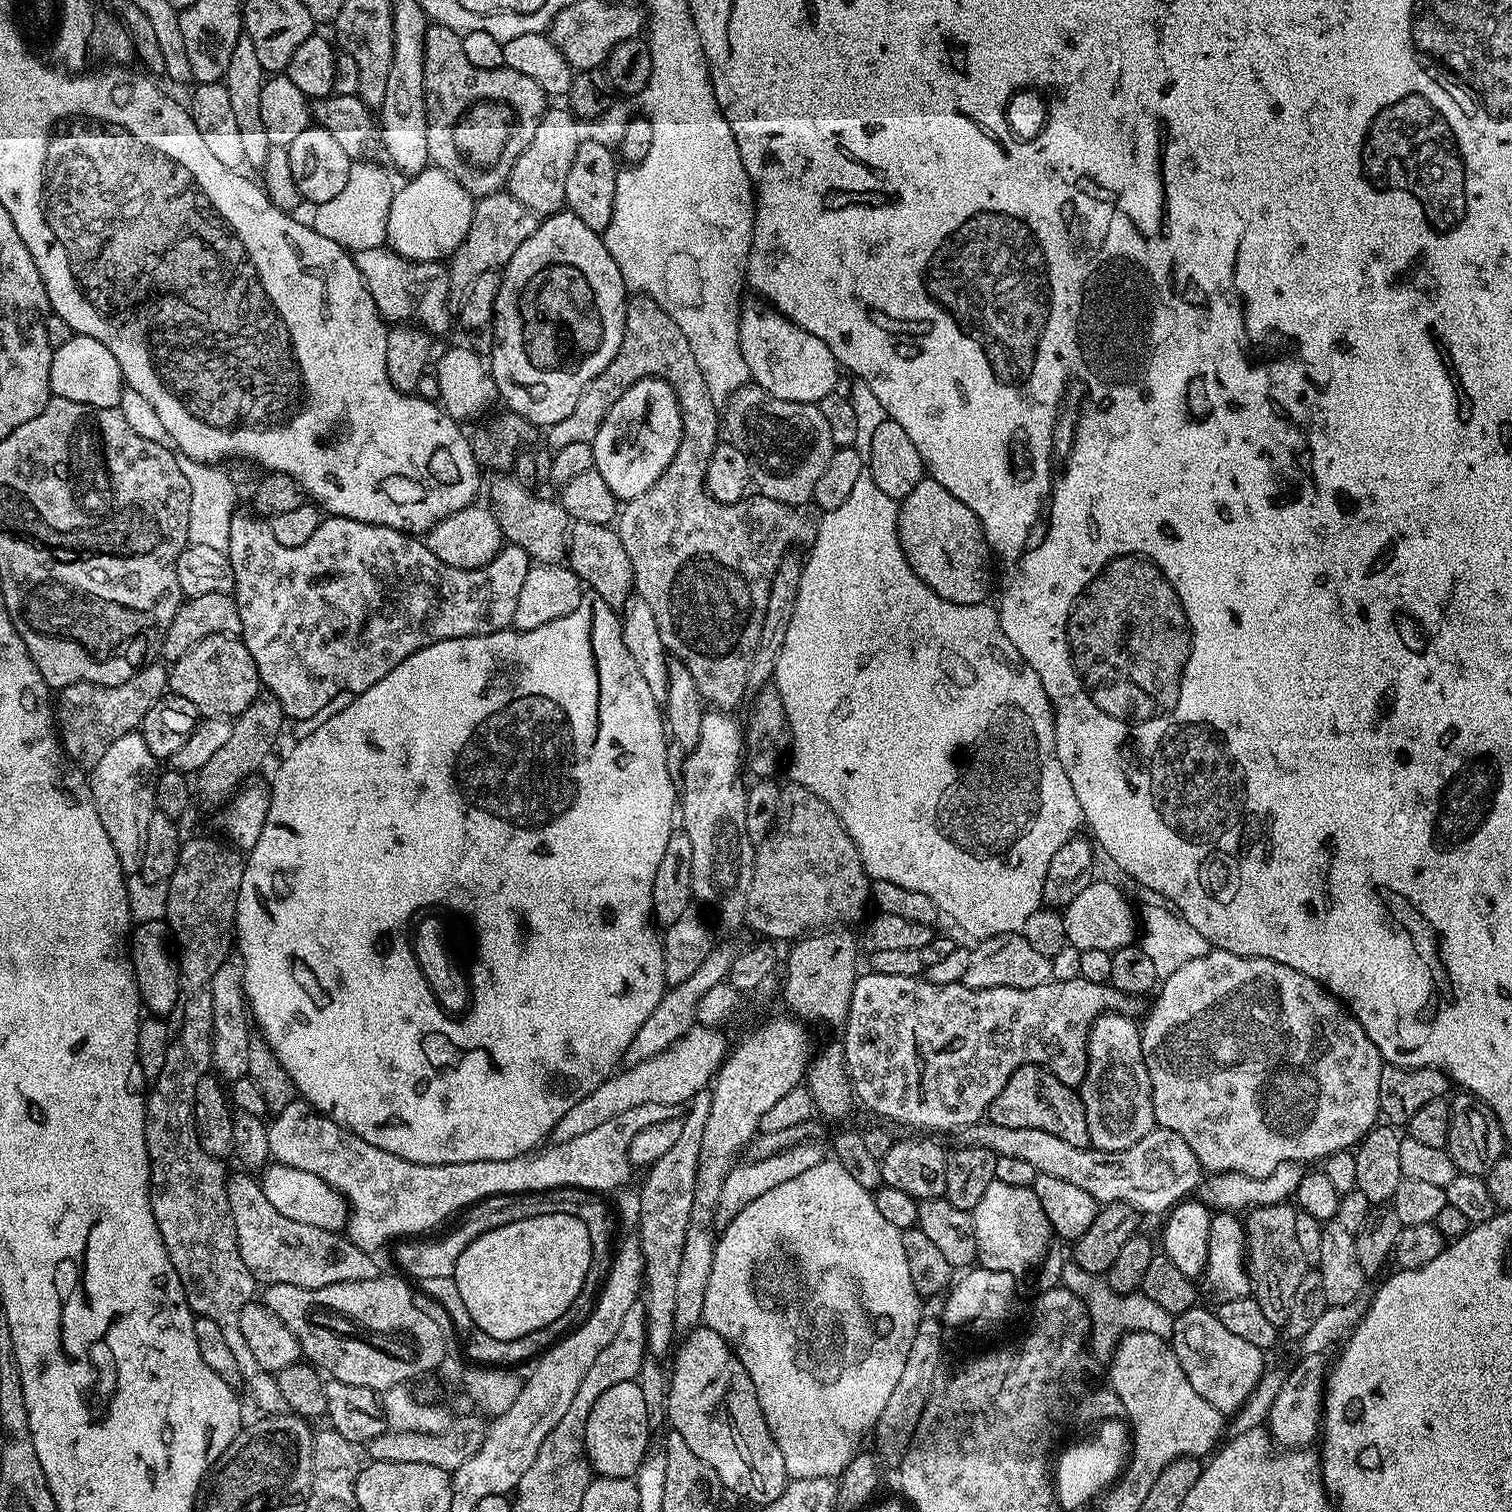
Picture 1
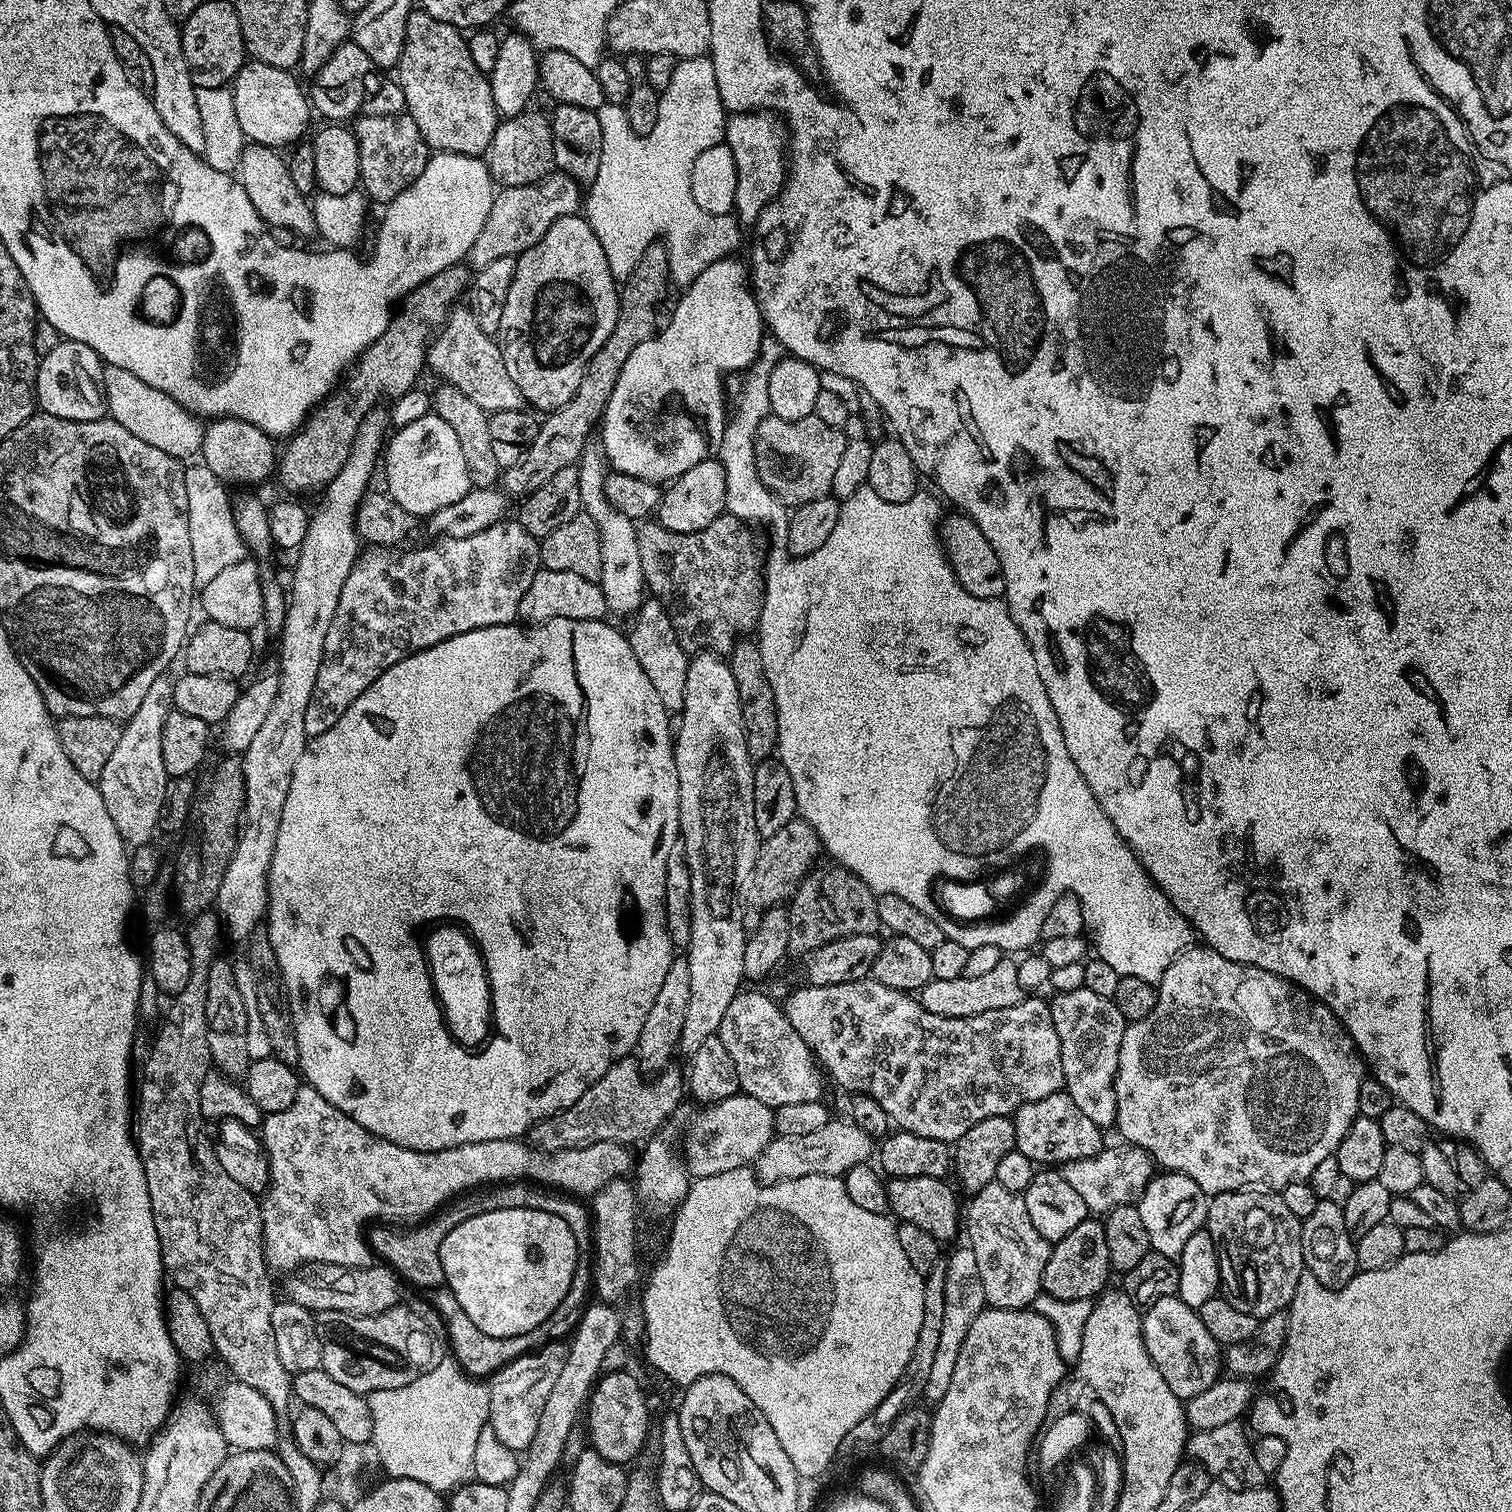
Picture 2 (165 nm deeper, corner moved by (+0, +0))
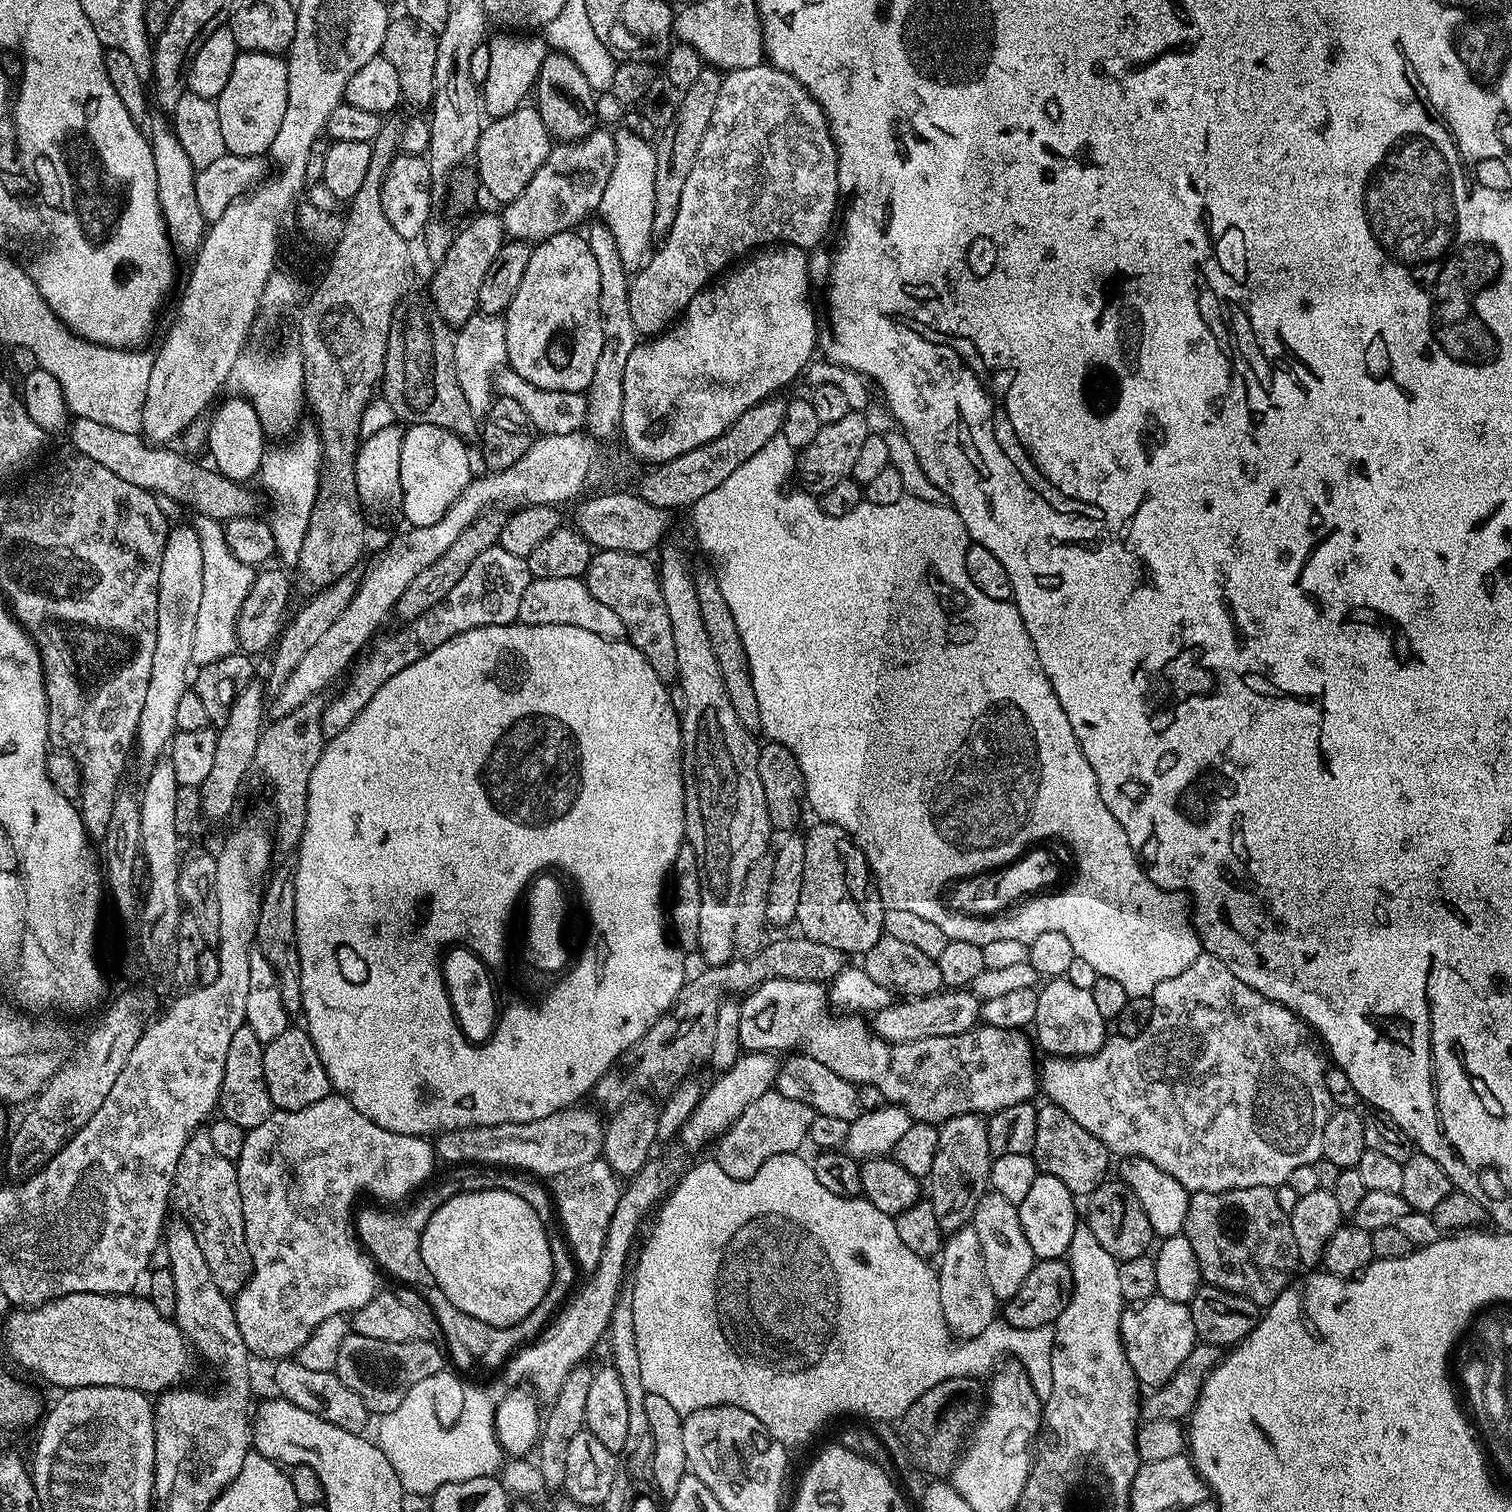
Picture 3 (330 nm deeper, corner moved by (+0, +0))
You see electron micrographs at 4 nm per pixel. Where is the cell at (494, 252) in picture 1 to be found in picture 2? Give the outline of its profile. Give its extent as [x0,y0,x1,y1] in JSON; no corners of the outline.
[466,170,582,269]

